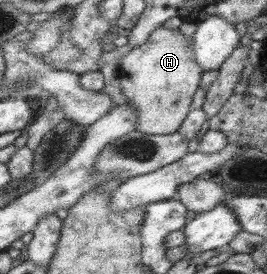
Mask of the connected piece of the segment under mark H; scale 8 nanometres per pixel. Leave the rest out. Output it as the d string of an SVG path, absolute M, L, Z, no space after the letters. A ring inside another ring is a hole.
M157 27L144 43L135 45L120 58L119 66L120 91L136 110L136 130L146 135L175 132L190 110L191 97L204 72L195 62L192 37L178 29Z

